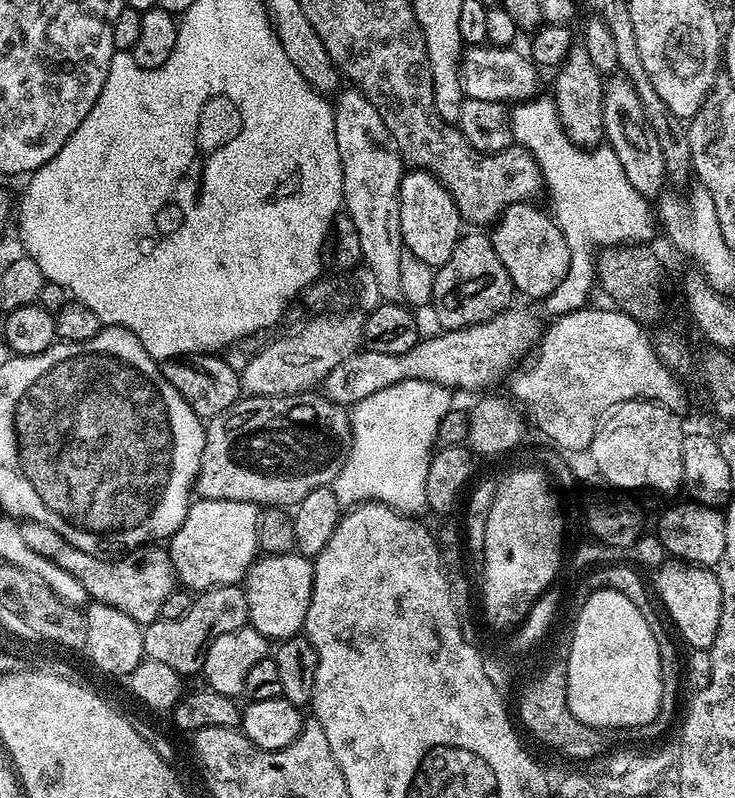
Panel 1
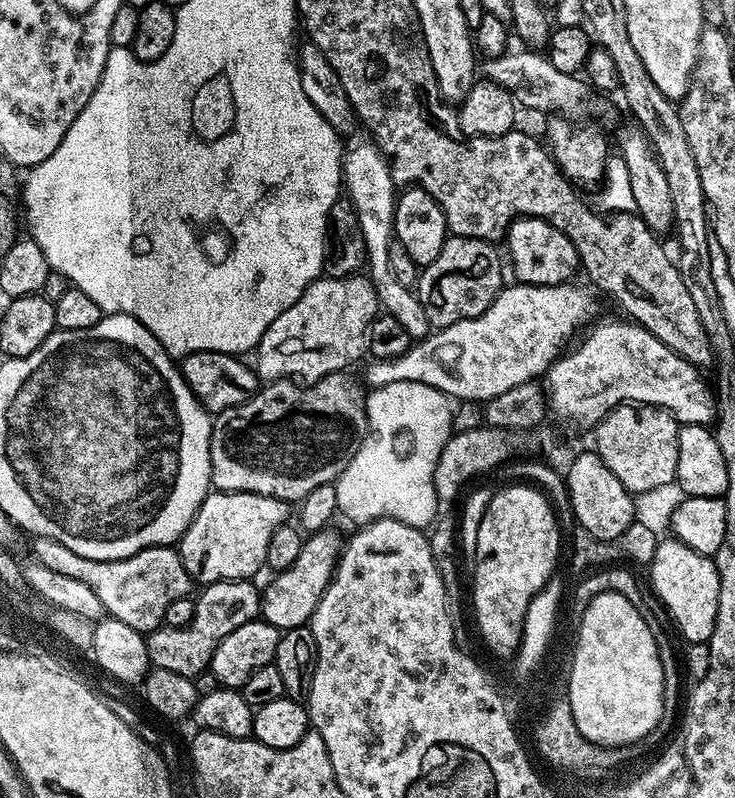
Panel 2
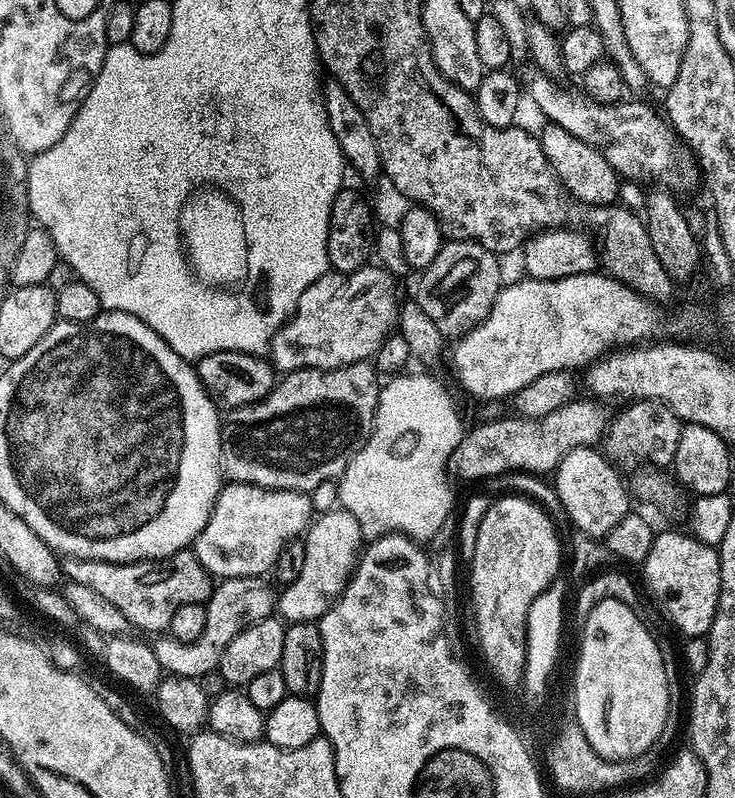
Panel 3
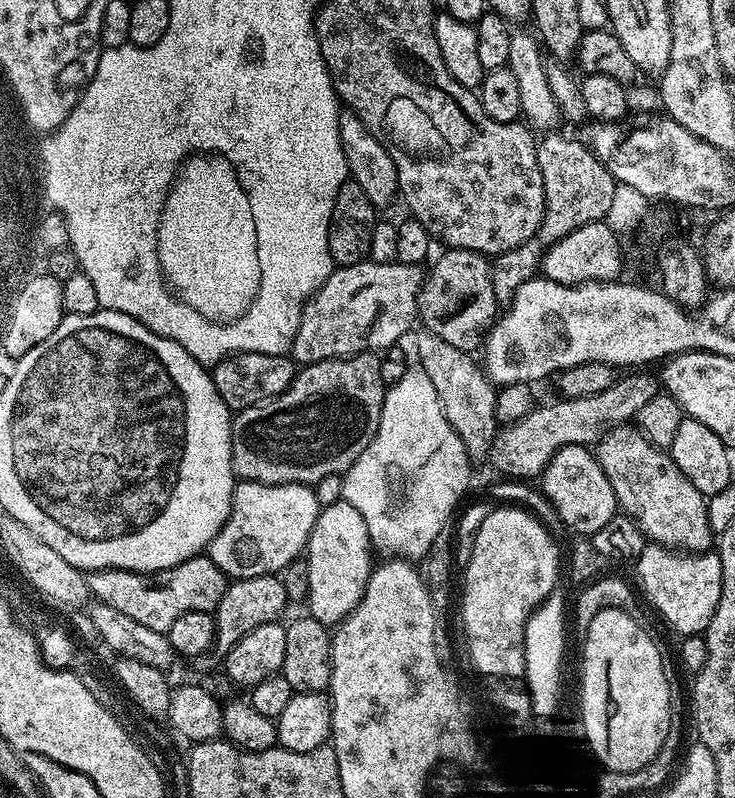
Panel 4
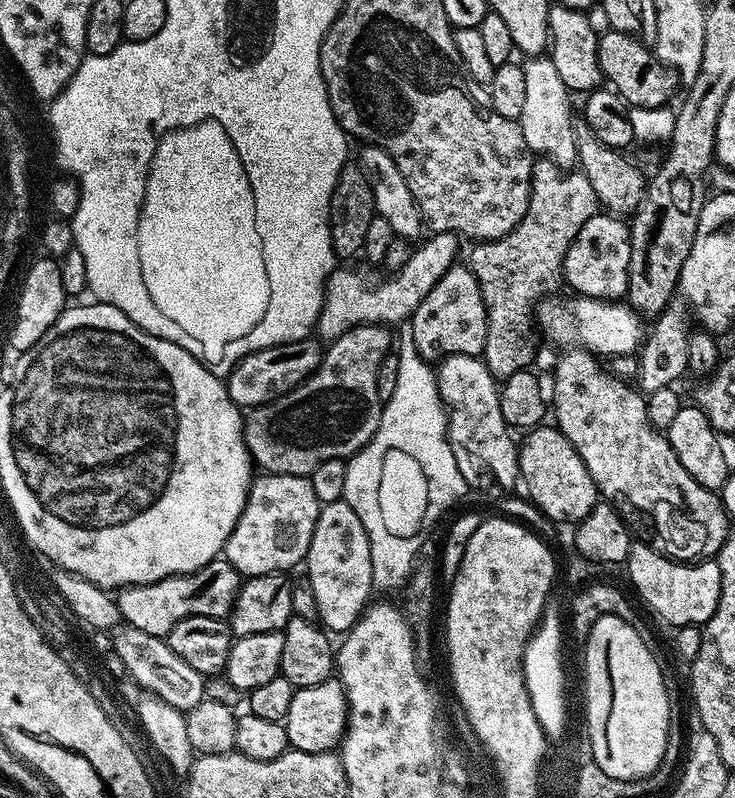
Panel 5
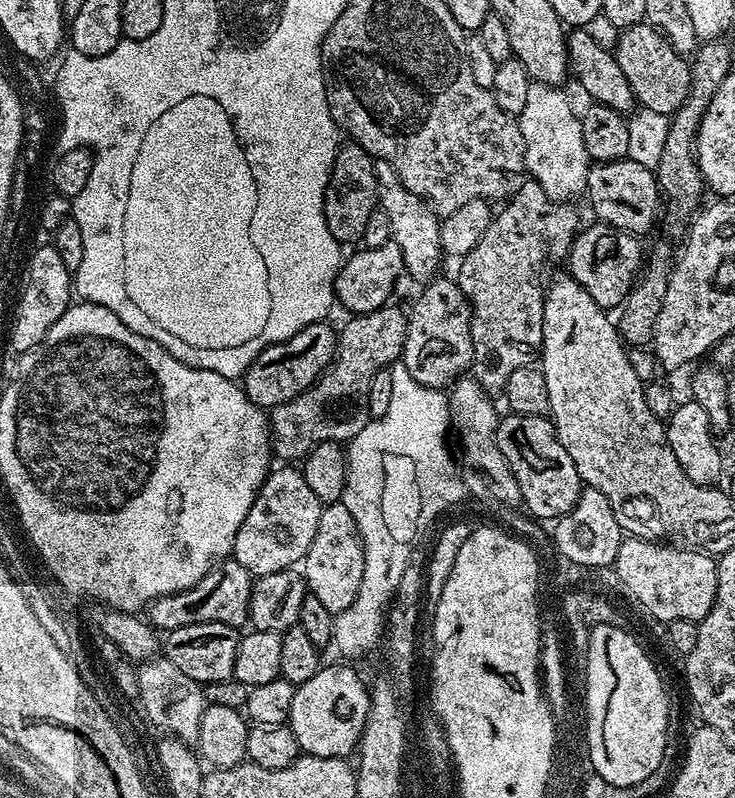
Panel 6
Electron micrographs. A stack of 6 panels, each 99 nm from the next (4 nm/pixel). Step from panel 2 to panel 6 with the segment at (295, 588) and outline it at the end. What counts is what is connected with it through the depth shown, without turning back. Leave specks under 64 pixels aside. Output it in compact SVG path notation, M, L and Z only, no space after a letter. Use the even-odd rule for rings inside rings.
M343 502L326 504L320 509L318 530L314 530L314 542L302 561L302 575L307 591L319 598L333 614L346 610L350 602L358 598L358 586L364 569L364 540L360 537L354 514L346 510Z

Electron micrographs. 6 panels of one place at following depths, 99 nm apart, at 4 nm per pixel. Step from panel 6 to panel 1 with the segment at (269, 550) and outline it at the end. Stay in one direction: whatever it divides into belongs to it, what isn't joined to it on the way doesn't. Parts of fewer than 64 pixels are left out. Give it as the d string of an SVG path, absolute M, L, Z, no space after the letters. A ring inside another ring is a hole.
M193 499L182 526L170 537L179 583L188 590L203 590L218 584L239 585L258 556L260 513L257 505L241 500Z

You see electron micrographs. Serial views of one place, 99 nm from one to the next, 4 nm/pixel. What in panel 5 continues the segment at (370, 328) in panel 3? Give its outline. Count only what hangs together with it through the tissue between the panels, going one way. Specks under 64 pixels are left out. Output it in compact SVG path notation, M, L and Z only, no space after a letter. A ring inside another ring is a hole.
M437 232L427 237L429 240L418 247L411 253L408 261L400 268L395 269L394 274L389 280L384 280L381 284L376 284L373 288L368 288L368 280L360 272L351 272L344 266L337 267L332 277L328 279L328 285L324 287L324 305L320 311L320 316L316 320L315 331L319 333L325 341L331 342L337 340L344 332L349 332L351 328L357 328L359 324L383 324L385 326L393 326L399 320L407 321L414 313L416 308L422 302L422 298L426 298L426 294L430 294L430 290L434 286L434 282L438 282L438 278L442 278L442 274L446 274L446 270L457 263L458 256L456 251L459 250L460 244L457 233L454 232Z

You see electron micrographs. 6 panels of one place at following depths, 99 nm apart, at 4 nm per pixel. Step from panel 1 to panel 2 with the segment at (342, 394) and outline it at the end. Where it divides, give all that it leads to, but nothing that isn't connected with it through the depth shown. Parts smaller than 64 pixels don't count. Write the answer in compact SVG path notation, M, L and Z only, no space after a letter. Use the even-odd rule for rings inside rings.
M569 282L555 286L534 286L533 284L513 283L502 288L494 302L481 315L474 319L464 319L442 329L429 333L408 348L406 354L392 360L372 360L364 376L372 388L392 385L394 382L422 382L438 389L454 400L487 402L514 388L516 385L533 381L545 375L556 360L569 347L572 336L587 327L598 312L597 302L587 290Z

